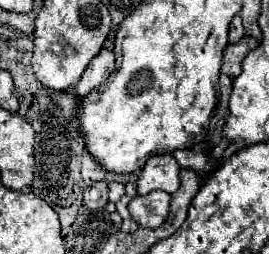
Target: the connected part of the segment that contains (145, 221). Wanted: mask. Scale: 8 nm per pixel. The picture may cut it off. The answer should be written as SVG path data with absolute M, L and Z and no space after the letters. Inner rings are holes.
M152 191L148 195L136 195L130 201L128 211L130 211L132 219L140 227L156 229L168 217L168 211L170 211L170 195L164 193L164 191Z

